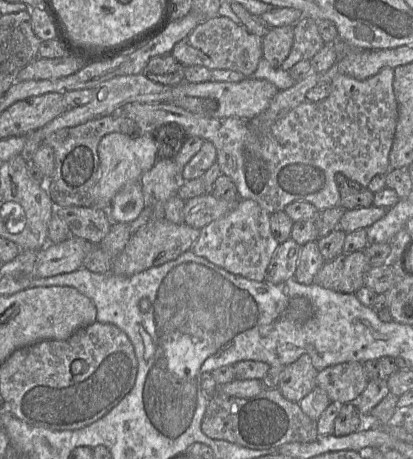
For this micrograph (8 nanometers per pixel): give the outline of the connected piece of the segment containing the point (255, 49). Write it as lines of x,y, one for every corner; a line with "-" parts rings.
222,16
201,21
172,49
171,55
184,66
200,65
210,70
231,70
250,78
263,57
262,37
248,32
231,19

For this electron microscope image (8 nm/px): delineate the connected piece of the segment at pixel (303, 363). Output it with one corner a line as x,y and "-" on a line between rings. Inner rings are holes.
303,354
295,362
284,367
277,388
283,397
298,403
317,386
318,372
311,357

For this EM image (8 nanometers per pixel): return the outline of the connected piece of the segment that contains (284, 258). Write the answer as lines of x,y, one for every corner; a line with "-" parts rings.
291,238
279,244
267,267
265,281
278,284
294,278
301,247

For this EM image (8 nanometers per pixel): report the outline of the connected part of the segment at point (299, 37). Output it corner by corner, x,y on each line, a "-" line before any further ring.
302,17
294,24
293,29
293,45
288,57
281,65
281,69
285,71
302,60
311,60
326,45
319,34
315,19

